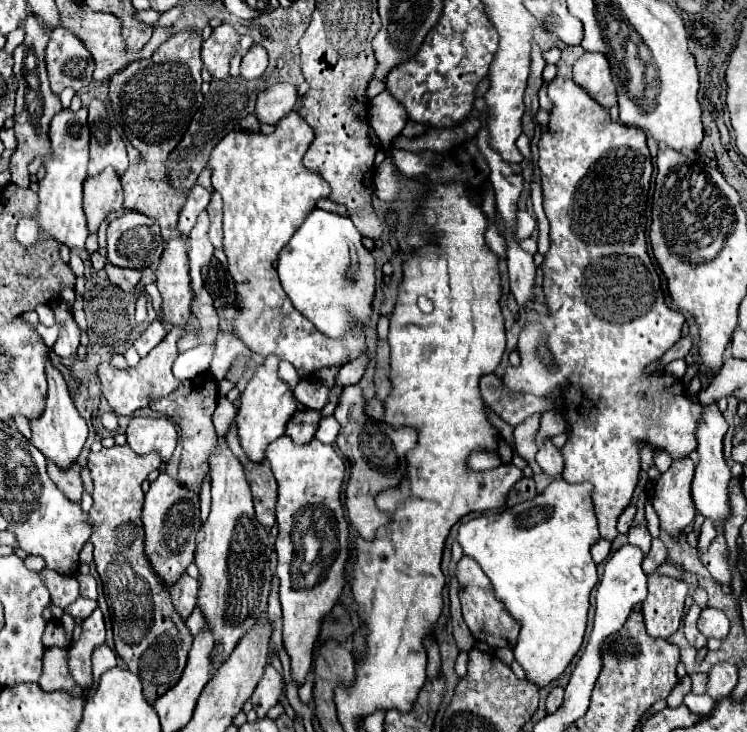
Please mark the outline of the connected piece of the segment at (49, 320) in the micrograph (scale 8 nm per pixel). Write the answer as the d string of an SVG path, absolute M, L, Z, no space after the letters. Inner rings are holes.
M39 305L35 308L35 312L39 314L39 322L43 326L53 326L55 324L55 316L53 316L53 310L49 308L49 305Z

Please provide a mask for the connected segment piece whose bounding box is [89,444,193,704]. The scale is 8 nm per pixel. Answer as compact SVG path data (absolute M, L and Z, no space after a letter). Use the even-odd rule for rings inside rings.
M127 444L101 448L97 454L89 454L89 470L93 478L93 506L89 510L93 534L89 542L95 548L93 562L103 582L113 622L115 650L125 660L127 668L139 676L143 694L151 704L179 682L193 642L185 620L173 610L169 586L165 586L165 582L151 570L149 558L145 558L141 484L147 480L149 472L159 466L159 454L139 456Z

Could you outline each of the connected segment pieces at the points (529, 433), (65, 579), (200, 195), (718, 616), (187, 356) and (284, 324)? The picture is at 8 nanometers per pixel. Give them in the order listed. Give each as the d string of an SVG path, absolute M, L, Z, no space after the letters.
M534 413L514 428L515 449L517 453L528 462L534 475L541 472L541 468L535 460L536 453L539 450L535 442L535 434L537 430L539 430L541 416L541 413Z
M49 568L41 572L43 572L43 580L47 584L53 604L65 610L69 604L73 604L79 598L79 582L75 576L63 576Z
M195 184L195 186L191 188L191 192L189 192L189 196L187 196L187 202L185 202L185 206L183 206L181 214L179 214L179 228L177 228L177 230L179 230L181 234L187 236L187 234L191 232L191 228L195 226L195 220L197 220L199 212L207 208L209 198L211 198L211 190L203 188L201 184Z
M705 608L699 616L699 630L703 632L703 636L707 638L727 638L729 634L729 618L725 616L723 610L717 608Z
M215 342L213 344L201 344L201 346L195 346L195 348L179 354L175 364L173 364L175 378L189 380L189 378L195 378L199 374L209 372L211 360L215 354L215 346L217 346Z
M287 114L271 134L263 132L247 132L237 130L229 132L211 152L209 166L213 170L211 184L223 198L223 250L229 260L229 272L237 282L237 294L241 298L241 310L235 316L233 328L239 340L253 352L269 356L275 354L281 360L291 362L299 376L305 378L323 366L341 366L351 360L357 360L361 352L365 352L365 334L357 330L357 334L349 334L343 340L329 340L323 336L289 300L285 290L281 288L275 264L281 248L291 240L295 230L305 222L311 210L317 208L317 200L329 198L329 184L315 172L309 172L303 166L303 156L313 142L313 128L297 114Z

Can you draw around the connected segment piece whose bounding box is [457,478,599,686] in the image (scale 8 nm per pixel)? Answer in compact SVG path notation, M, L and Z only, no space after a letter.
M563 478L553 480L535 500L527 500L513 508L505 508L497 514L483 514L459 526L457 542L463 554L477 560L483 572L489 576L495 596L521 624L519 642L513 650L515 660L525 668L527 680L537 686L545 686L559 678L571 658L581 648L589 596L597 584L597 568L591 560L589 548L599 540L597 520L591 506L591 484L567 484Z

